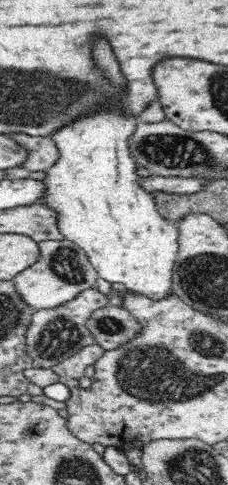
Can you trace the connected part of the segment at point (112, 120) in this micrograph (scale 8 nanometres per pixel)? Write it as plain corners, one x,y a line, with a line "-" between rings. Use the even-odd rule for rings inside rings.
112,106
91,112
79,120
61,126
50,138
59,151
59,160
47,170
44,184
44,204
56,212
57,229
71,243
78,244
98,272
98,276
134,293
162,299
172,292
172,270
178,255
179,229
158,212
152,193
141,187
129,141
134,136
138,120

